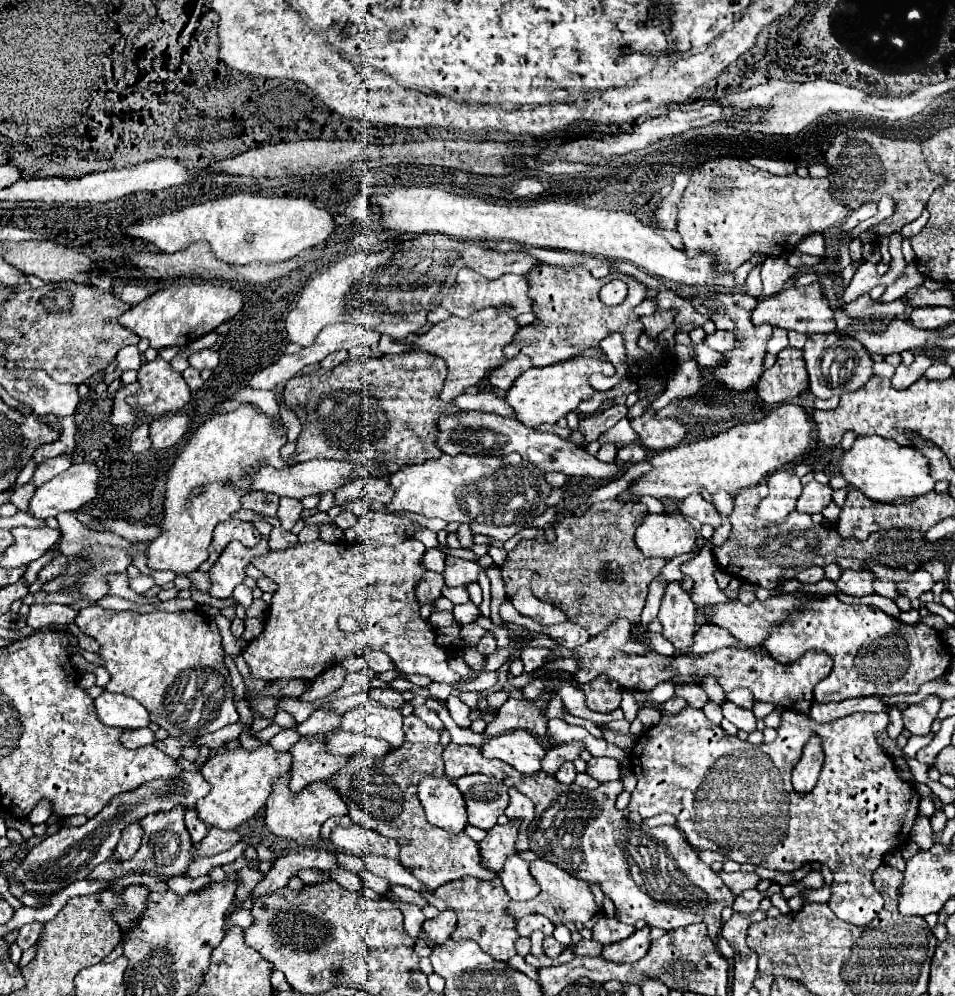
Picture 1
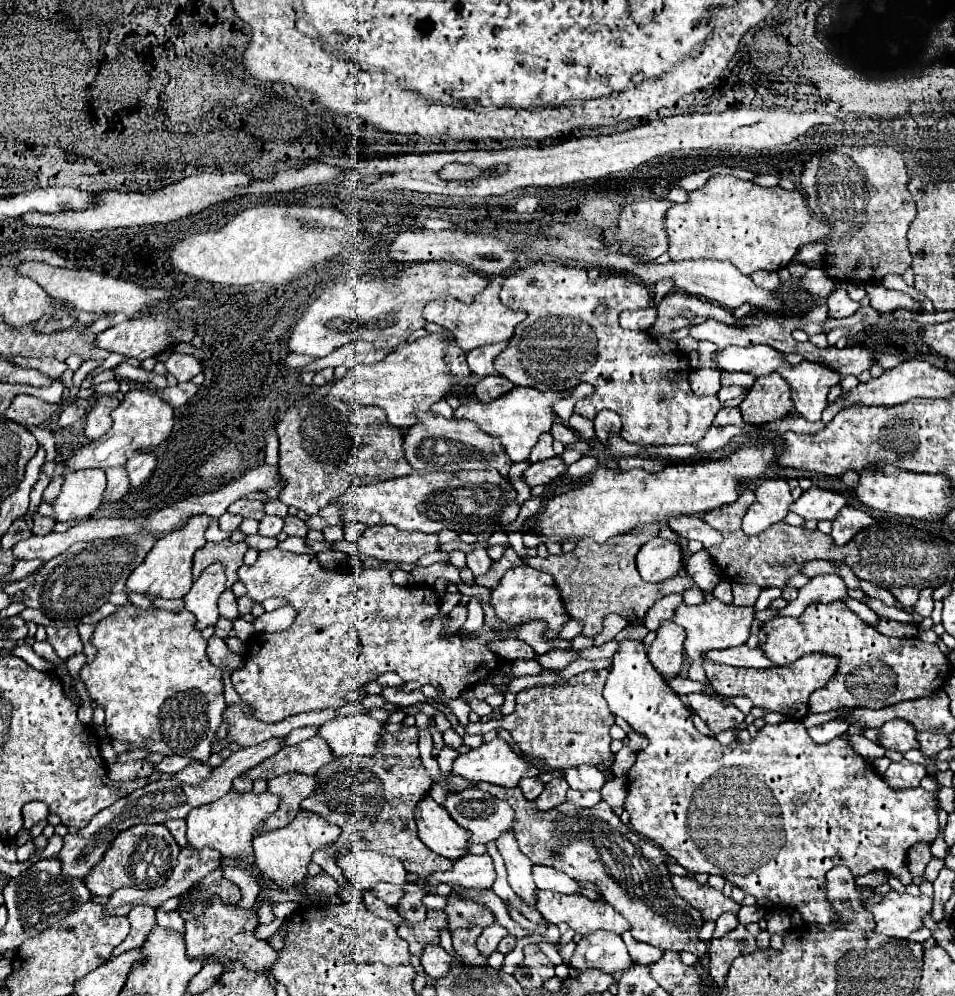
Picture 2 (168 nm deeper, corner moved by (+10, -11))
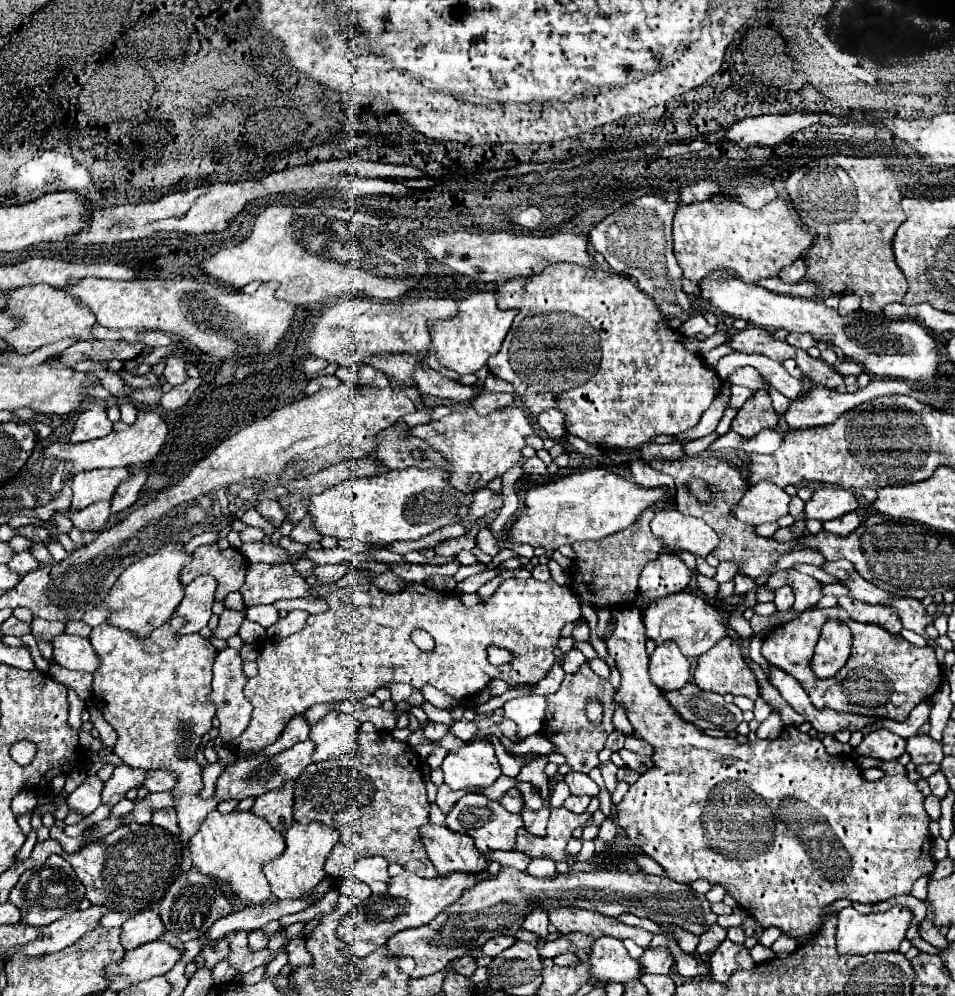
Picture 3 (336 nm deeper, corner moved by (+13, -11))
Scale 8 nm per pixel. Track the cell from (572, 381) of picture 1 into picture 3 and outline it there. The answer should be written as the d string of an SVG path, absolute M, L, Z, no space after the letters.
M509 405L501 411L493 411L493 415L487 417L477 415L477 411L473 411L471 407L463 407L437 421L413 427L409 435L427 439L433 449L441 451L449 461L447 471L451 473L451 485L461 491L469 491L467 481L471 479L471 475L477 473L477 487L483 487L493 477L503 475L509 467L521 461L521 449L527 445L525 437L535 435L535 423L529 421L529 415L525 415L525 407L521 405Z

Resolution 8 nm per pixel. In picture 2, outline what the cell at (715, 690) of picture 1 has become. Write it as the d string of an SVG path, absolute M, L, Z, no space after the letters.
M712 599L710 603L702 603L696 607L690 607L686 603L682 603L674 615L672 615L672 623L680 625L686 629L686 641L684 641L684 649L688 653L688 657L692 659L692 667L688 671L688 677L692 681L697 681L706 686L704 693L712 695L713 689L709 686L709 681L702 668L704 661L704 653L712 651L712 649L728 649L728 647L736 647L736 645L744 645L748 639L748 631L750 631L750 623L754 619L754 609L752 607L736 607L736 605L726 605L718 599Z

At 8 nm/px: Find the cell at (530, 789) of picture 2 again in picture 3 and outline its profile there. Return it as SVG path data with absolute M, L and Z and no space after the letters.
M517 787L509 789L501 799L499 803L507 809L507 811L513 811L513 813L521 813L523 809L523 797L521 797L521 791Z

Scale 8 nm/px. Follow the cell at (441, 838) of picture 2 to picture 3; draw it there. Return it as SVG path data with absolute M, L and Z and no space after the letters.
M429 821L421 825L421 841L439 875L453 871L483 873L487 869L485 857L475 849L473 839L467 835L457 835L455 831Z

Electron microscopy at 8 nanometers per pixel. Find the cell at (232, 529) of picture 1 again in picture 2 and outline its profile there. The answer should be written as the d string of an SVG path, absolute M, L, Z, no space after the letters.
M220 541L220 543L206 543L202 549L196 551L194 555L194 567L192 573L198 577L208 565L212 563L222 563L224 569L230 571L230 585L238 581L238 569L244 565L244 553L248 545L244 541L232 543L232 541Z

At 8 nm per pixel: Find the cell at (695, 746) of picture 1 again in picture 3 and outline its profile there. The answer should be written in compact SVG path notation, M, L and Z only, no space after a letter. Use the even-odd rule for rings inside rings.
M633 605L619 607L619 609L613 609L613 617L617 619L617 629L611 633L611 637L607 641L607 645L609 645L607 649L609 649L609 655L615 659L617 669L621 673L621 685L615 689L613 701L617 707L623 707L627 711L627 719L631 721L635 735L645 739L653 747L653 755L651 755L653 767L649 767L643 775L639 775L639 779L629 787L629 793L625 795L625 799L617 805L617 825L623 827L627 837L643 853L653 857L667 871L667 875L671 879L677 879L679 883L693 883L695 879L707 879L709 883L721 883L725 887L725 891L731 893L735 897L735 901L749 915L753 915L763 929L775 925L783 933L799 939L799 937L807 937L809 933L817 931L823 909L837 899L847 897L851 901L861 901L861 903L885 901L895 895L911 893L913 883L921 875L933 873L935 863L931 861L931 855L929 855L929 849L931 849L929 823L931 823L931 819L923 807L925 795L921 793L917 783L909 781L909 777L903 773L901 775L885 775L879 781L867 781L867 779L863 779L861 769L853 757L827 755L825 745L821 743L819 737L801 733L795 727L785 727L777 739L757 739L757 741L747 741L747 745L739 745L735 739L717 739L717 737L703 735L703 731L693 727L693 723L685 723L685 719L681 719L681 715L677 715L673 711L673 707L669 707L669 701L663 697L663 691L651 683L649 673L647 673L649 657L645 651L647 637L645 637L645 625L641 623L641 611ZM713 747L731 747L731 753L721 755Z

